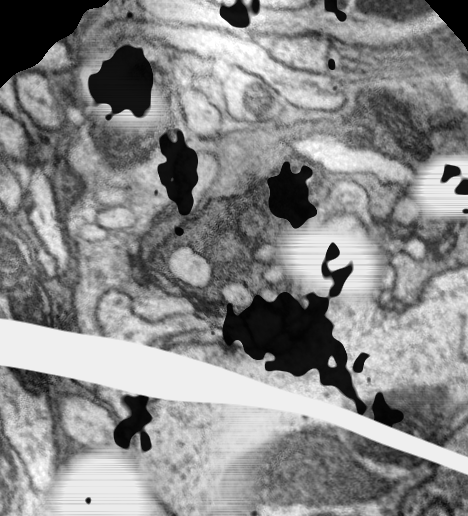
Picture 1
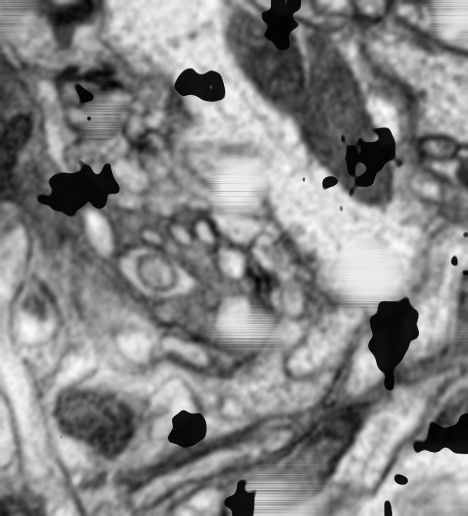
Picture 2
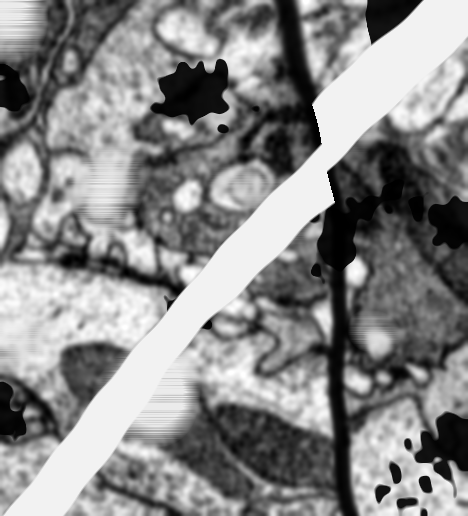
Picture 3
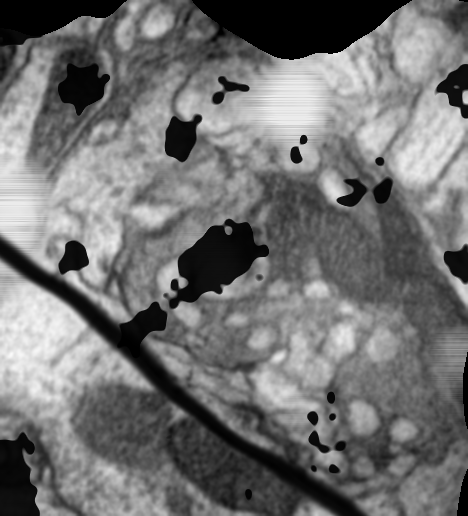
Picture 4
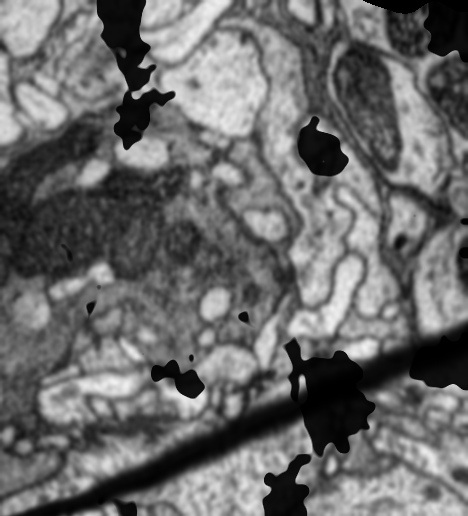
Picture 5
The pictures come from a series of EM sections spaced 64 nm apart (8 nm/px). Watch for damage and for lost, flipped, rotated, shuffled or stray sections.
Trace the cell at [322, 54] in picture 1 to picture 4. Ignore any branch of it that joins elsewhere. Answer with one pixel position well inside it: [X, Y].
[439, 121]

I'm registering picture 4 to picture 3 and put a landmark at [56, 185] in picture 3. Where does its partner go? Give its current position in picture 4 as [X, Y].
[50, 242]

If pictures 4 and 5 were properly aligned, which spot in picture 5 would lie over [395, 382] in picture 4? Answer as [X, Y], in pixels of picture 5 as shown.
[9, 342]

